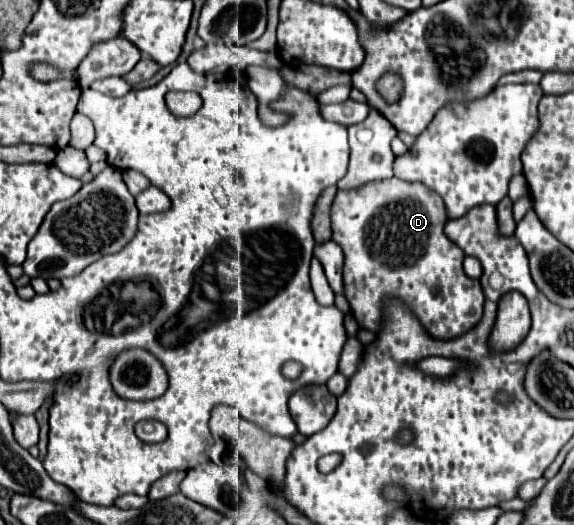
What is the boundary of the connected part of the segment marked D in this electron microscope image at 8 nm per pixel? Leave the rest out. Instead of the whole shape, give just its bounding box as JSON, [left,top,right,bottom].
[331,177,483,339]

